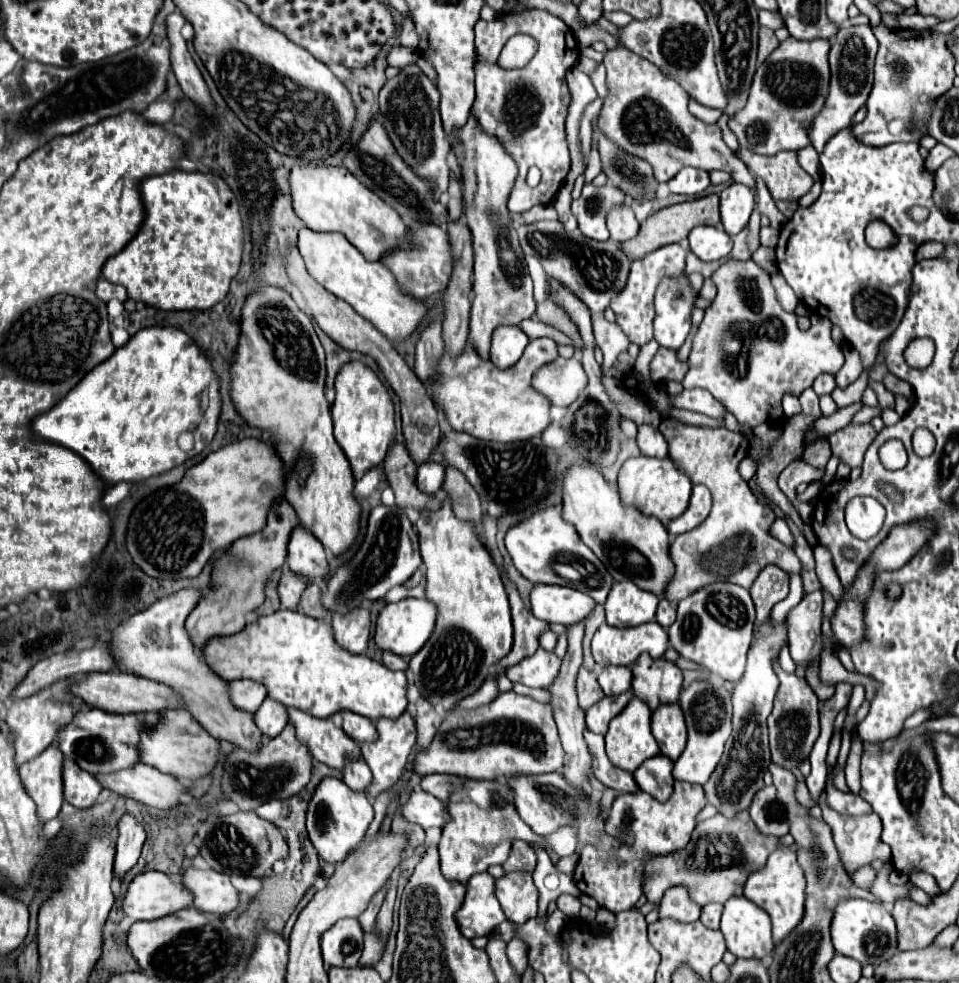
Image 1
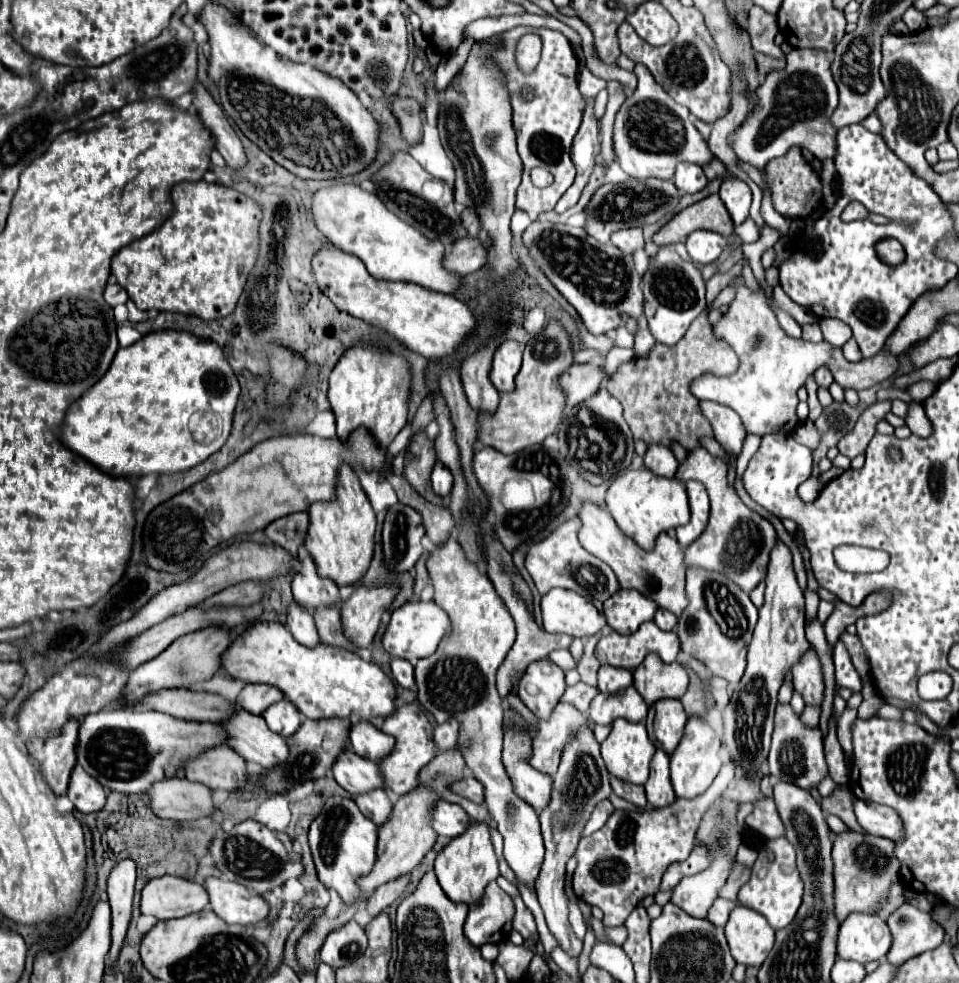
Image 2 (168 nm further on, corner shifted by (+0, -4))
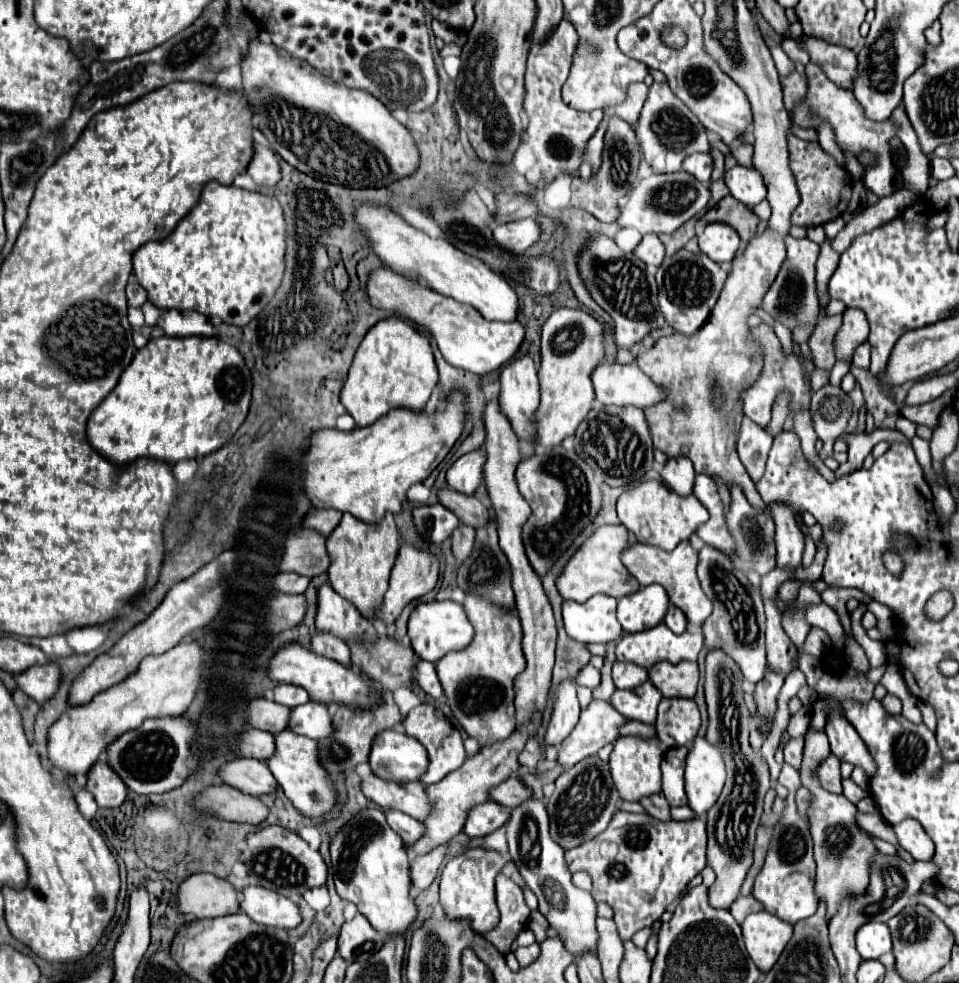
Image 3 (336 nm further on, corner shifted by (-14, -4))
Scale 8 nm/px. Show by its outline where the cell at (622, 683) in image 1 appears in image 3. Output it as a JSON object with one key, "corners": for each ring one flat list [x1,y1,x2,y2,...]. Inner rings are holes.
{"corners":[[615,661,613,665,613,683,617,689,635,689,647,681,647,669,631,663]]}

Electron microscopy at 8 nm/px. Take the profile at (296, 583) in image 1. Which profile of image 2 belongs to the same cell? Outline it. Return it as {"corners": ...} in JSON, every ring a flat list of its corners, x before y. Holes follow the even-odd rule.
{"corners":[[295,603,289,607,287,627,289,627,293,639,305,647,317,647,317,643,321,643,313,615,305,609,299,609]]}

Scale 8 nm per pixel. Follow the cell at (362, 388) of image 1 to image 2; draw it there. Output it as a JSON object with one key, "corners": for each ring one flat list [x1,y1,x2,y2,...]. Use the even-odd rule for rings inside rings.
{"corners":[[357,343,353,349,347,349,329,377,329,393,327,393,327,399,337,419,337,437,345,441,351,431,365,425,373,433,373,437,381,441,379,445,387,447,407,423,409,391,411,391,411,365,403,355,391,353,389,349,381,349,379,345,367,345,367,343]]}

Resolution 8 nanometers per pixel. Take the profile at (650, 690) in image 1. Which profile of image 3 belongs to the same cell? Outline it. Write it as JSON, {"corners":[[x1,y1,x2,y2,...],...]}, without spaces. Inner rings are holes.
{"corners":[[661,661,649,669,649,681,661,691,663,697,695,697,699,683,697,663,669,663]]}

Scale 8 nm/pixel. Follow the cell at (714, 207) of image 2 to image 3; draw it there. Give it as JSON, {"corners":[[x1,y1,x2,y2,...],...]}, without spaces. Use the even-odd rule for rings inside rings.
{"corners":[[731,195,723,197,715,207,711,207,701,217,701,223,709,225,709,223,717,223,719,219,731,225,743,241,749,241,755,235,755,229,759,225,759,219,755,217,755,213,745,205,739,205,739,201,735,201]]}

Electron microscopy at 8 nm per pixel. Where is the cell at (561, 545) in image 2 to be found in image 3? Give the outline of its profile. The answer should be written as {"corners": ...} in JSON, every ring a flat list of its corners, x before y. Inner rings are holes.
{"corners":[[603,525,603,527,595,529,593,535,573,553,573,557,567,561,561,575,557,577,555,585,557,585,557,591,561,593,561,597,581,603,597,593,621,599,625,595,639,591,639,583,631,577,631,573,623,567,623,563,619,559,621,551,633,539,635,537,629,535,629,531,623,525]]}

